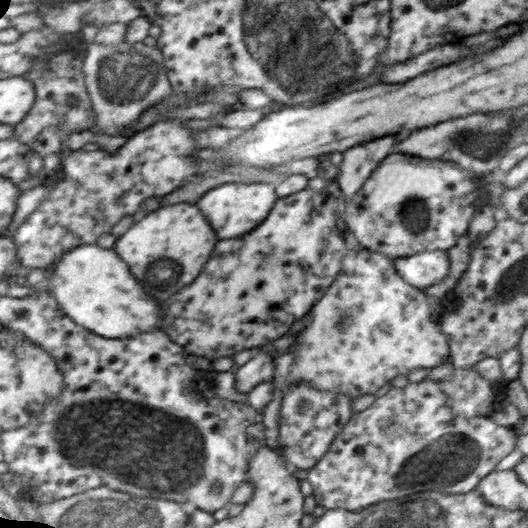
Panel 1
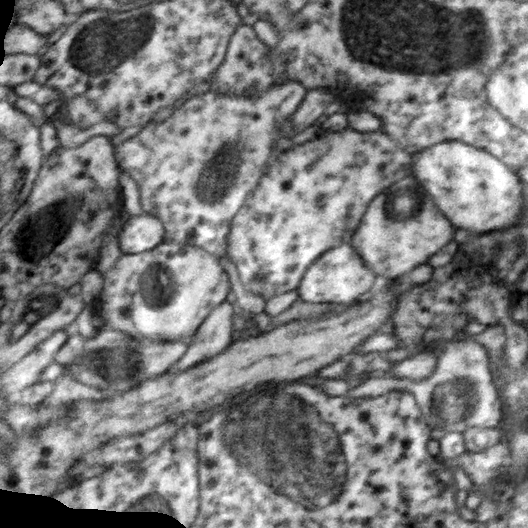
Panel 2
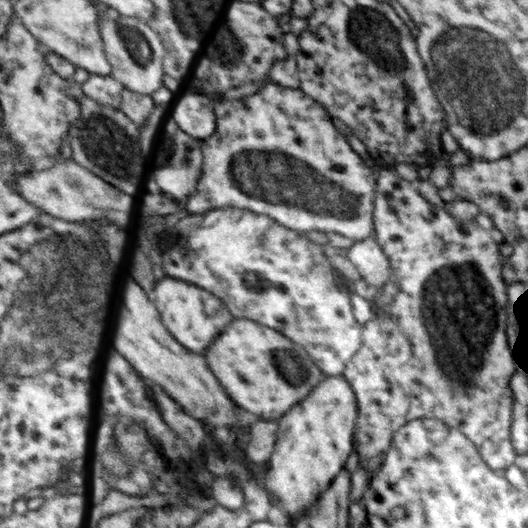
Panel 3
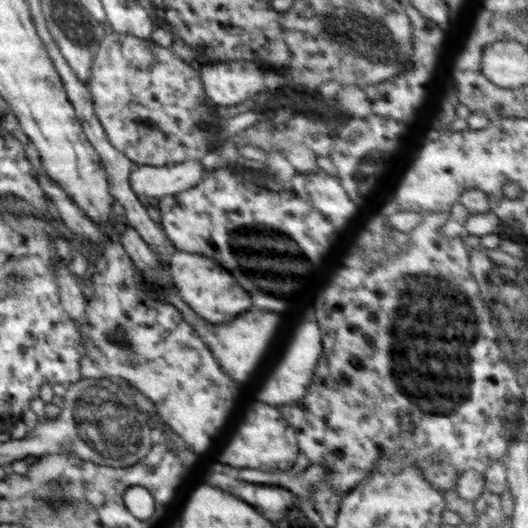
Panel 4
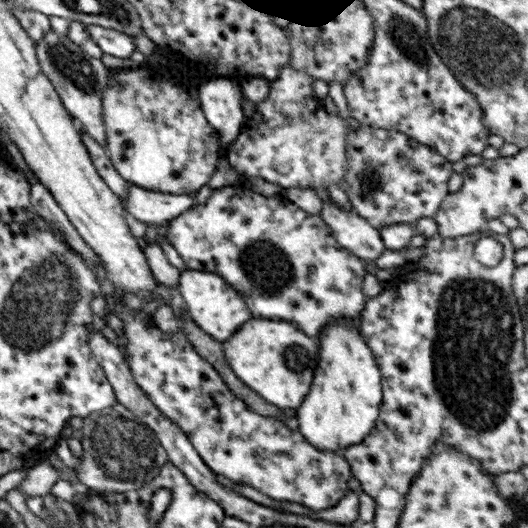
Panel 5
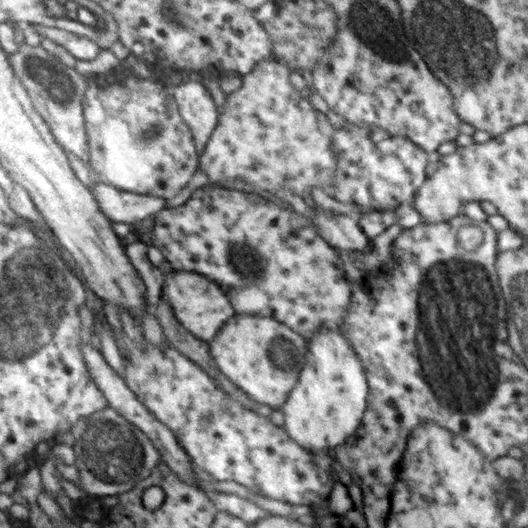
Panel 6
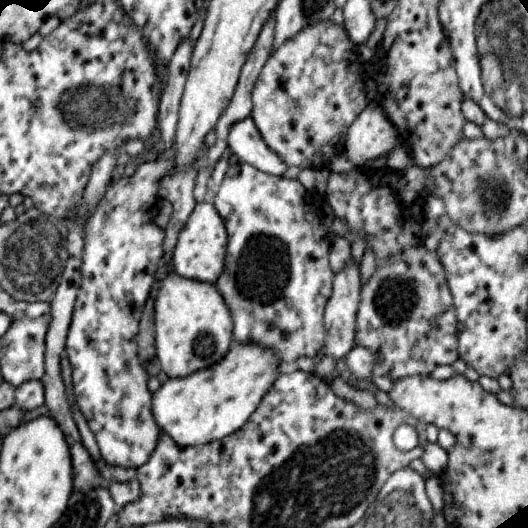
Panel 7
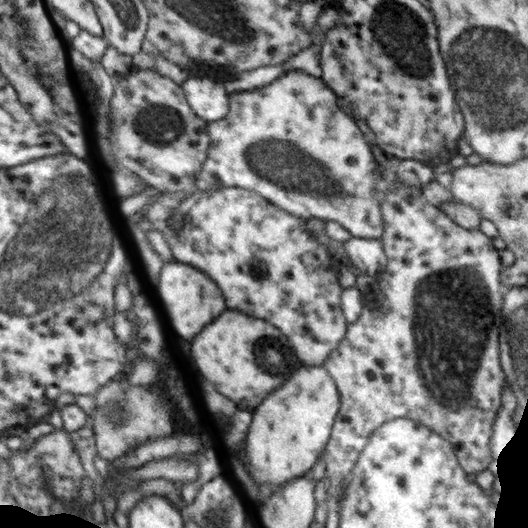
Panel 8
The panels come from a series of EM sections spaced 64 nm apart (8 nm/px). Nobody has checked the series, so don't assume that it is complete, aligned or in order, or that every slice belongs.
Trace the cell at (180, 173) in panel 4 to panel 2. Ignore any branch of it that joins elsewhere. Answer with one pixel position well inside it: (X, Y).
(215, 333)

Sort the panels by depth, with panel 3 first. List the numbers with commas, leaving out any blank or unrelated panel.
3, 8, 2, 1, 6, 5, 7, 4

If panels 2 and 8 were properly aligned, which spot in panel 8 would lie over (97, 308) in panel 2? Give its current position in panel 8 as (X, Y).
(128, 65)

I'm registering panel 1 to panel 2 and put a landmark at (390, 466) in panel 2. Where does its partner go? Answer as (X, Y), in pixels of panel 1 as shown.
(197, 16)

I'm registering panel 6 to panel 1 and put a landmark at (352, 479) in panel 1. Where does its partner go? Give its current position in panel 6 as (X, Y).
(420, 107)

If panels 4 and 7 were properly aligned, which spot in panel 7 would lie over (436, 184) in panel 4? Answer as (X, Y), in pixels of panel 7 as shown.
(437, 407)

